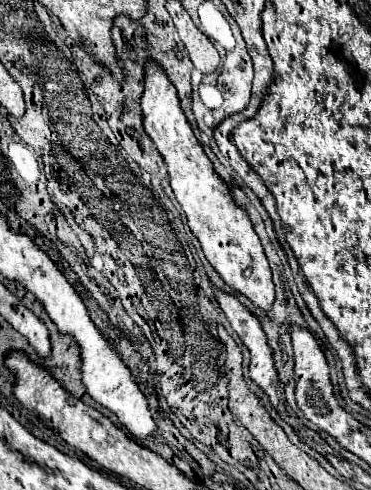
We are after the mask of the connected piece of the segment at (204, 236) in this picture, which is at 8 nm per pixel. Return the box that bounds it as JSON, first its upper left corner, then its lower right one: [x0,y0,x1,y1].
[141,59,275,315]

